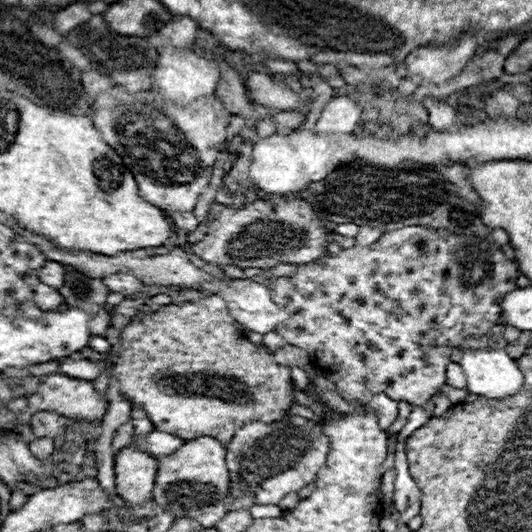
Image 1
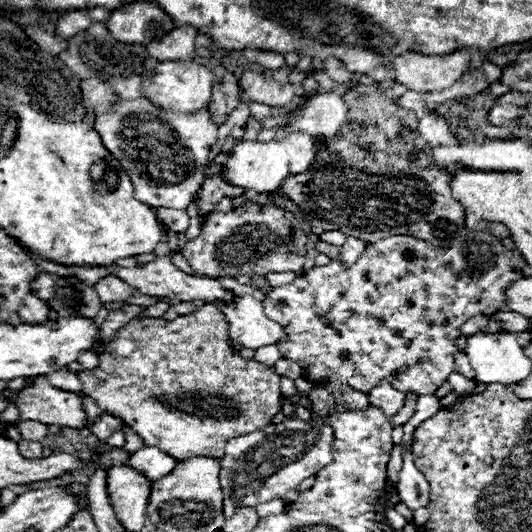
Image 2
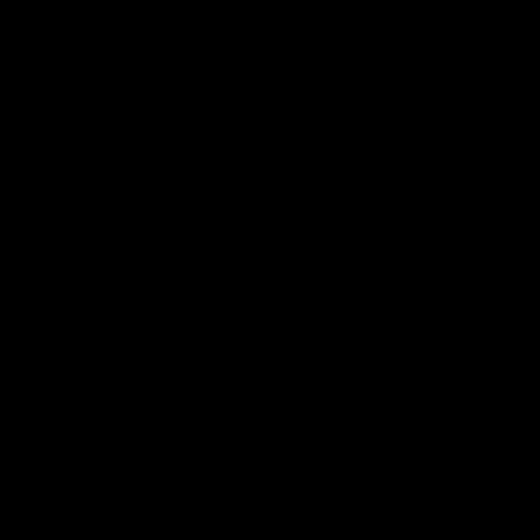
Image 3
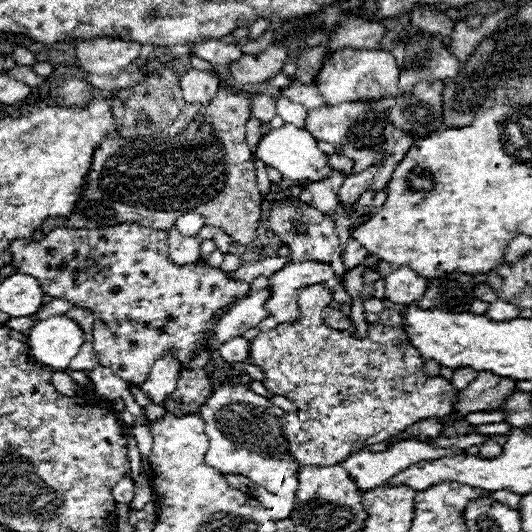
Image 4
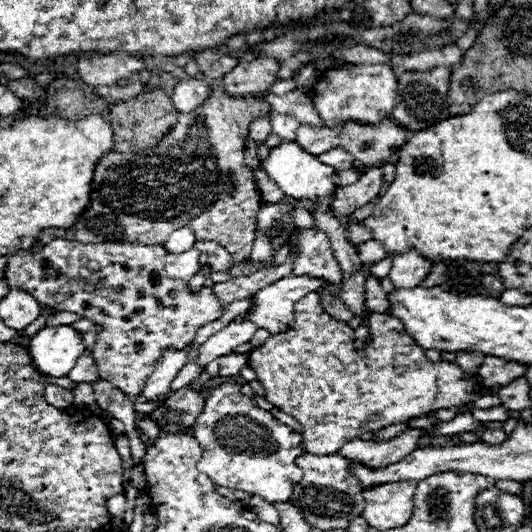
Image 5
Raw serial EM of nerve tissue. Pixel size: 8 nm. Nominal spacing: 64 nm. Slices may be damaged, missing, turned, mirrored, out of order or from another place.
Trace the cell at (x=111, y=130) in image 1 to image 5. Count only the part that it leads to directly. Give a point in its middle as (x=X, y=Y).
(x=373, y=145)

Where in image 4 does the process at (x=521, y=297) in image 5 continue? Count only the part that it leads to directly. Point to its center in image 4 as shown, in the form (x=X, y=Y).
(x=498, y=311)

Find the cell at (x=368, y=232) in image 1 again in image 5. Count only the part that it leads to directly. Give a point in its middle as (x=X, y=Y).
(x=181, y=267)

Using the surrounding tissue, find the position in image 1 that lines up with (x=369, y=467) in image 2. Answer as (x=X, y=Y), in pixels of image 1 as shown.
(x=365, y=478)

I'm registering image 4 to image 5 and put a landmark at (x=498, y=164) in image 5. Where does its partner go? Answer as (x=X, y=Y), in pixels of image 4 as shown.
(x=494, y=177)

